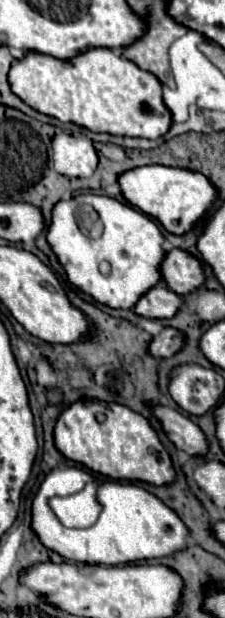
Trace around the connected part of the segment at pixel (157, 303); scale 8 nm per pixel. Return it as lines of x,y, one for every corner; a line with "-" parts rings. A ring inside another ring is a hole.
157,285
147,291
135,305
135,313
149,319
173,319
183,305
183,299
177,293
171,293
167,285

